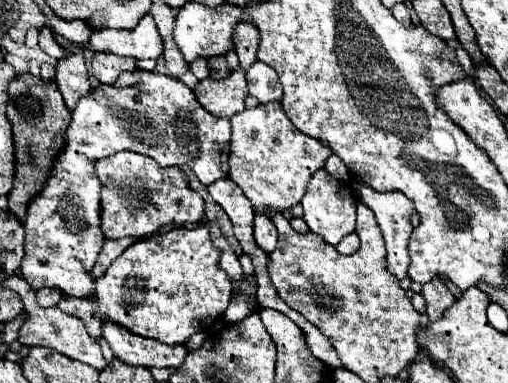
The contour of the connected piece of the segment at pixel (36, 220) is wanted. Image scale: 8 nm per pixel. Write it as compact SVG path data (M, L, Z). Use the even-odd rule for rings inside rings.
M132 70L132 72L124 72L112 86L98 86L94 88L92 92L88 92L88 96L82 96L80 102L76 104L74 112L72 112L72 118L68 122L68 128L66 128L66 140L64 140L64 148L60 150L60 154L54 158L54 164L52 164L52 170L50 170L50 176L48 180L44 182L42 190L34 196L34 200L28 204L26 208L26 220L24 220L24 230L26 230L26 254L22 258L22 276L24 280L32 286L32 290L40 290L40 288L54 288L58 286L64 294L68 296L92 296L92 290L94 290L94 282L88 278L88 272L92 270L92 266L96 264L96 258L98 258L98 252L104 244L104 236L102 236L102 230L100 230L100 180L96 176L96 170L94 170L94 164L96 160L100 158L106 158L106 156L112 156L116 152L122 152L122 150L132 150L132 152L138 152L138 154L146 154L150 158L154 158L160 166L190 166L194 168L196 176L200 178L200 182L204 186L220 180L220 178L226 178L228 176L228 144L230 144L230 120L228 118L218 118L218 116L212 116L210 112L206 112L202 108L202 104L196 100L194 92L180 80L176 78L170 78L166 74L158 74L158 72L146 72L146 70Z

